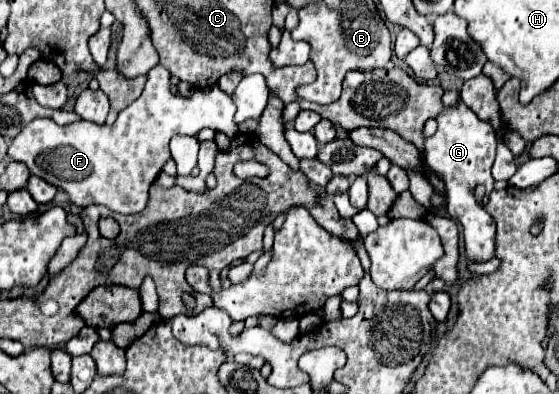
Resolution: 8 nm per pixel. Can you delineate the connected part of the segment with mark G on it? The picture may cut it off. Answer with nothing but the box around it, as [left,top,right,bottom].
[425,89,495,261]

